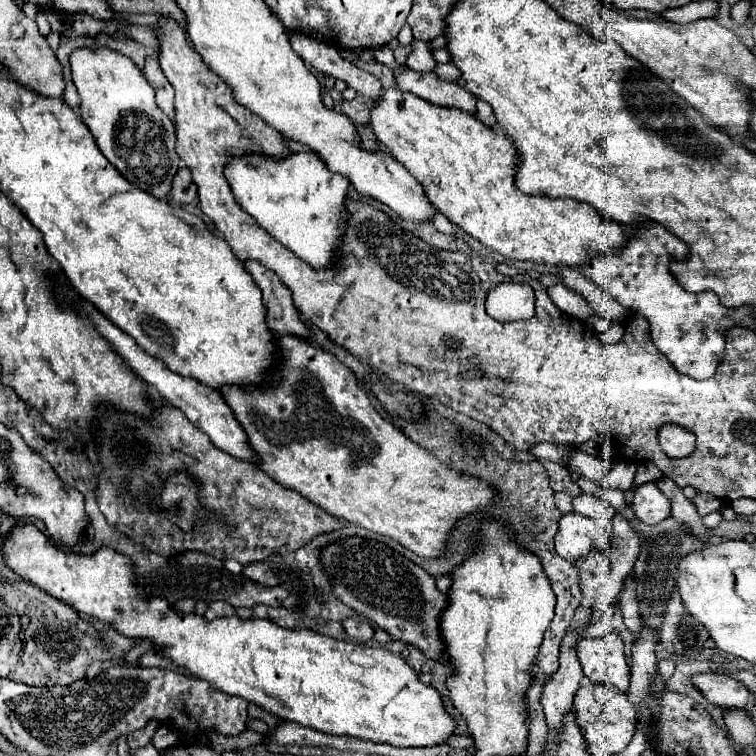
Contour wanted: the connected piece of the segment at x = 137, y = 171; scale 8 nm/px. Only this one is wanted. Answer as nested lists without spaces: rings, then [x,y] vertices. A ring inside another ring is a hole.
[[[108,48],[74,50],[70,64],[72,80],[82,98],[82,118],[100,152],[130,184],[154,198],[166,198],[172,190],[172,178],[180,168],[180,158],[174,150],[176,130],[170,118],[156,106],[150,82],[130,58]]]

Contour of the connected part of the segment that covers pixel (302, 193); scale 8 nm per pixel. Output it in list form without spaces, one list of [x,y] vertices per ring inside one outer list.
[[[256,154],[240,156],[228,162],[226,178],[238,204],[298,258],[318,270],[328,268],[338,260],[336,248],[342,244],[348,178],[332,174],[322,158],[316,154],[292,154],[284,160]]]

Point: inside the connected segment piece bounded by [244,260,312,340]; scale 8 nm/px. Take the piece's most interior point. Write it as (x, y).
(283, 317)

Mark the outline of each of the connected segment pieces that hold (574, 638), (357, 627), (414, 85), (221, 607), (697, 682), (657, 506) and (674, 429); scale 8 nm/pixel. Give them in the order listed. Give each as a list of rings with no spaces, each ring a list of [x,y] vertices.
[[[584,628],[564,638],[560,648],[560,668],[552,676],[552,680],[544,686],[542,698],[540,698],[548,724],[558,732],[562,732],[562,718],[566,712],[572,710],[572,698],[580,688],[580,684],[584,682],[582,666],[576,658],[576,650],[572,648],[578,644],[578,638],[582,632]]]
[[[356,618],[344,620],[344,630],[354,642],[360,642],[360,644],[372,640],[372,636],[374,636],[374,628],[368,622],[362,622],[362,620],[356,620]]]
[[[396,66],[392,72],[400,90],[412,92],[428,100],[430,104],[458,108],[474,116],[476,98],[466,88],[460,88],[456,82],[444,82],[434,72],[416,72],[408,66]]]
[[[214,602],[208,606],[208,610],[204,612],[206,620],[214,620],[214,618],[222,618],[222,616],[232,616],[234,608],[228,606],[226,602]]]
[[[696,674],[692,676],[692,684],[706,696],[706,700],[722,710],[732,710],[732,708],[744,708],[748,702],[750,690],[724,674]]]
[[[648,482],[636,488],[632,510],[644,524],[656,524],[670,516],[670,500],[658,490],[654,482]]]
[[[676,424],[662,426],[658,432],[658,440],[660,440],[662,450],[672,458],[684,458],[684,456],[692,454],[694,444],[696,444],[694,434]]]

